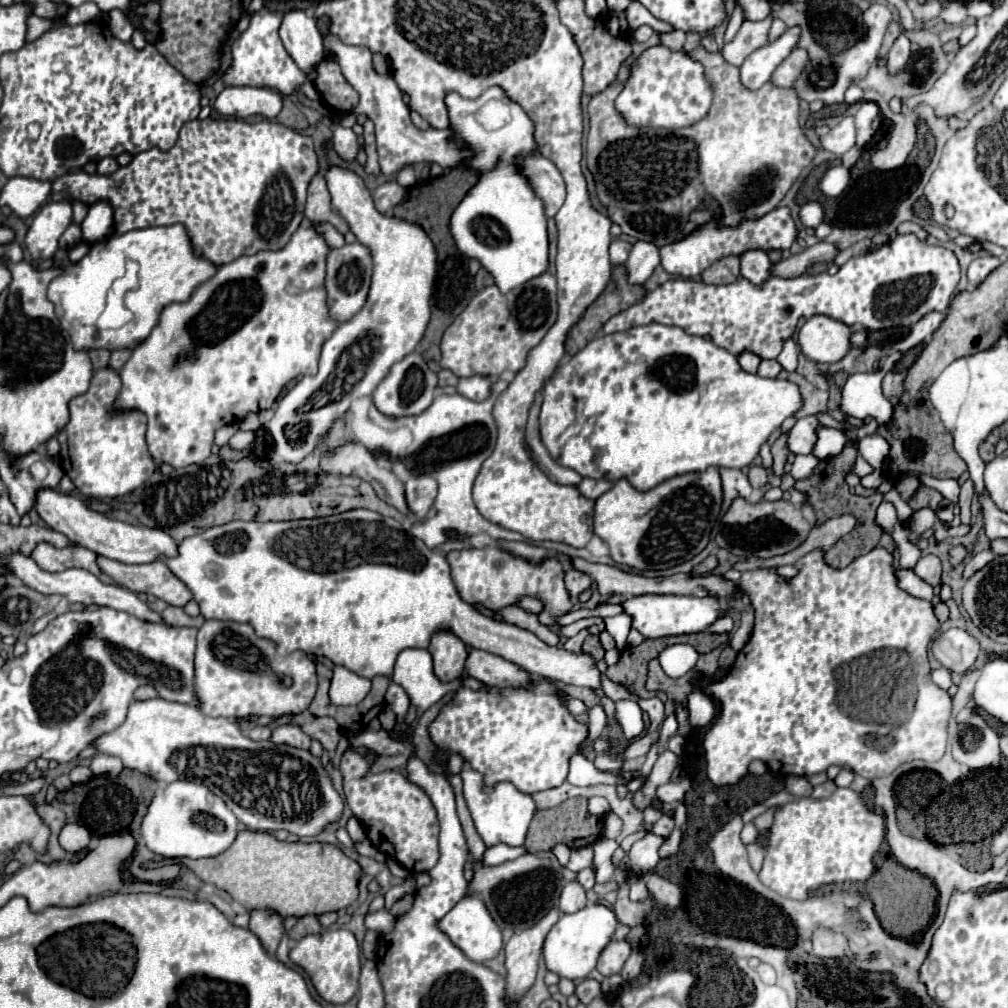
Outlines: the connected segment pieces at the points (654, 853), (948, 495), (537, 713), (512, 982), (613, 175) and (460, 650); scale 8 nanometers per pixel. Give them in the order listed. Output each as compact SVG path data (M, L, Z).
M648 834L642 840L638 840L628 852L634 872L648 876L654 870L654 866L658 864L658 860L660 860L658 848L664 842L666 842L666 836L656 836L656 834Z
M922 476L922 480L924 480L926 486L932 486L934 490L938 490L946 500L952 500L954 504L958 502L958 496L960 496L958 480L952 480L952 478L938 480L938 478L932 478L932 476Z
M544 678L536 680L534 690L488 688L474 692L460 688L456 698L430 724L430 736L440 748L458 752L470 768L482 772L486 792L504 780L526 794L560 786L568 776L568 760L578 752L588 728L576 724L572 714L554 696L556 690Z
M552 908L538 924L516 932L504 946L506 970L508 970L506 978L508 1000L520 1000L522 994L534 984L544 938L558 918L560 918L558 908Z
M698 46L690 56L704 64L706 76L714 88L714 102L708 116L692 128L668 132L624 124L622 116L614 110L614 98L618 96L622 82L614 82L604 92L592 96L588 104L590 132L586 162L594 174L598 198L606 206L610 220L620 224L624 234L634 236L636 240L652 240L656 246L688 236L692 228L698 228L714 216L720 218L718 224L726 222L726 226L738 224L740 218L764 216L780 204L800 172L812 164L816 156L816 148L798 124L798 102L788 102L788 88L766 82L758 90L748 90L740 82L740 70L728 64L720 54L710 54Z
M436 632L428 650L434 658L434 674L440 682L452 682L462 676L468 648L460 638L448 632Z

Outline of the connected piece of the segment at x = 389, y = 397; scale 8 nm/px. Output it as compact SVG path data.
M412 352L408 354L400 364L394 364L390 374L380 382L380 386L374 390L374 404L378 412L390 418L402 418L402 416L418 416L424 410L430 408L436 392L436 374L426 366L420 354Z

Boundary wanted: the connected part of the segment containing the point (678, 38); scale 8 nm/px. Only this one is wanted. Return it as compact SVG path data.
M674 30L674 32L660 32L658 38L660 38L660 42L662 42L664 46L682 50L682 38L684 38L684 32L680 32L680 30Z

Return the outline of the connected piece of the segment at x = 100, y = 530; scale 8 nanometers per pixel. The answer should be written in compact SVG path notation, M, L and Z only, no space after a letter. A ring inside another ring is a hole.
M40 488L36 492L34 508L36 508L38 516L50 528L66 534L72 542L96 552L98 556L112 558L112 560L126 562L126 564L144 564L144 562L154 562L158 558L176 556L178 542L172 540L164 530L134 526L134 524L126 524L126 522L108 518L106 514L92 510L88 504L84 504L84 500L80 500L72 494L64 494L60 490L52 490L52 488Z

